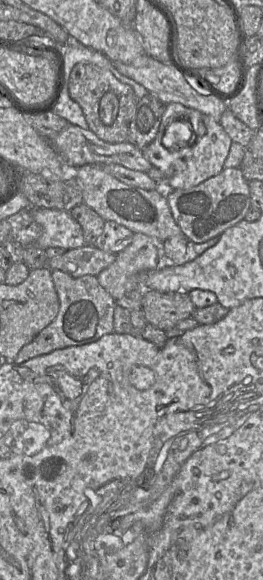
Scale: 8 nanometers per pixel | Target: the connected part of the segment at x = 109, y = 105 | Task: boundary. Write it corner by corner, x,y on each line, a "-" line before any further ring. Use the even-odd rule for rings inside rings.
80,62
71,70
68,89
71,98
81,107
89,130
98,138
109,143
127,141
130,123
139,101
131,86
122,83
108,69

